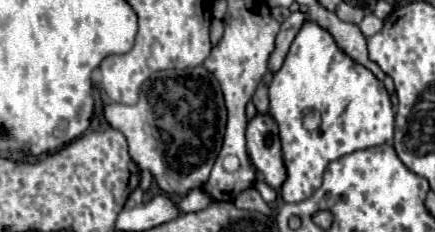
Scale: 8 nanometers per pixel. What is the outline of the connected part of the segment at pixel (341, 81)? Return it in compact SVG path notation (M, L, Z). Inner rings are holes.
M313 20L303 22L281 70L273 74L269 100L269 112L279 126L283 160L287 166L287 180L281 186L285 202L309 198L321 186L329 162L361 148L391 142L393 136L395 114L385 86L367 68L341 52L333 36ZM305 110L321 112L323 118L317 130L307 130L303 126Z

